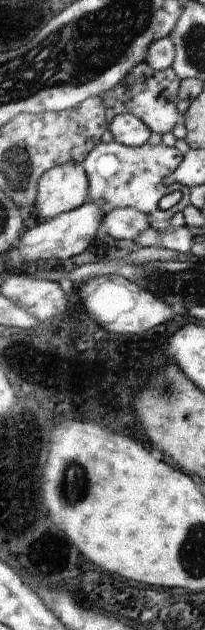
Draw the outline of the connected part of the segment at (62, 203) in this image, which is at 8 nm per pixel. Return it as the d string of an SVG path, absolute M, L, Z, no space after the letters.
M69 162L52 167L40 179L34 216L48 220L84 206L90 186L82 163Z

